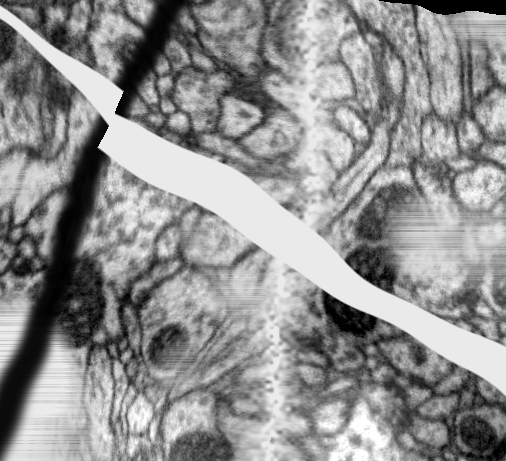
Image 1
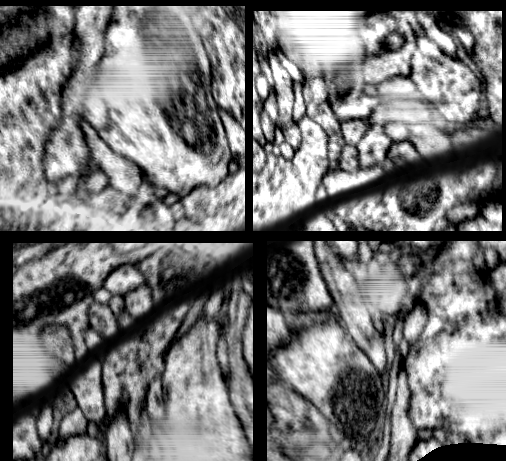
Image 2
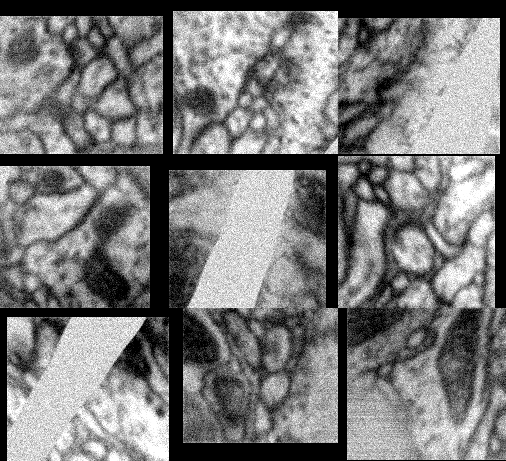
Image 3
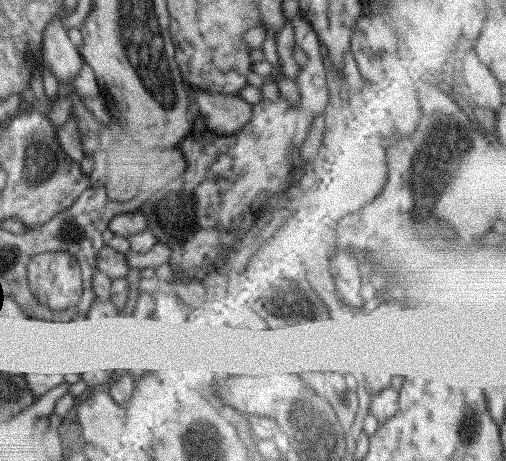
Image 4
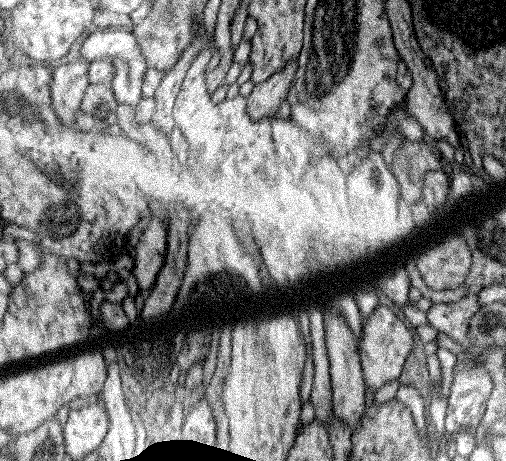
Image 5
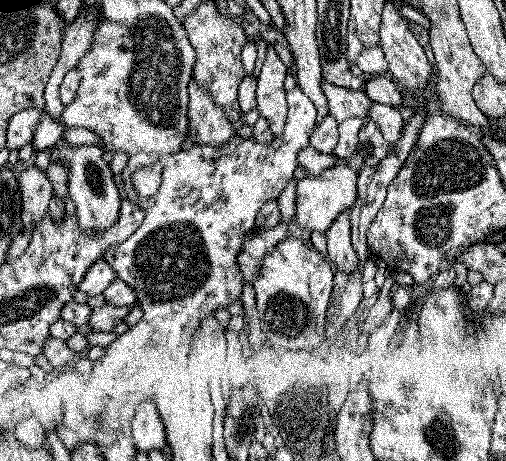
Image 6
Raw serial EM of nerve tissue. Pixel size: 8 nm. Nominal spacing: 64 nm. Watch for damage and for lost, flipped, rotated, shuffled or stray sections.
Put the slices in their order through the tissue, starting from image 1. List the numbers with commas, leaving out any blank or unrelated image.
1, 6, 2, 5, 4, 3

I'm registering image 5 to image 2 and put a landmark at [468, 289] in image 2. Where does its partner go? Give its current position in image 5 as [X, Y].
[42, 301]

